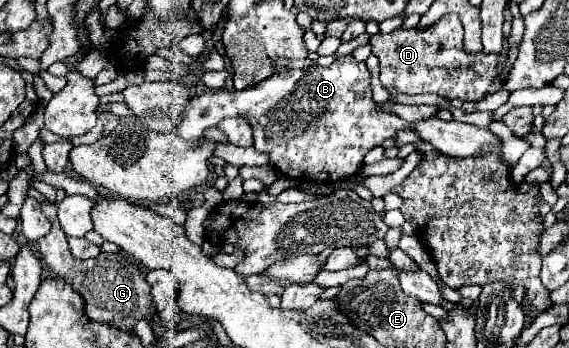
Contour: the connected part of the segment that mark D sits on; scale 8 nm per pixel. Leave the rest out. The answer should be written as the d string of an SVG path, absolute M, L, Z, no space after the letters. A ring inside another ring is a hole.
M443 17L433 25L431 29L417 31L417 29L397 29L393 33L377 33L369 39L373 55L379 57L379 79L381 85L387 91L397 91L397 93L407 93L407 95L417 95L417 93L437 93L445 99L463 99L463 101L473 101L473 99L483 99L487 93L497 91L501 85L495 83L499 73L505 69L507 61L499 65L499 55L485 55L485 53L463 53L463 27L459 25L459 17Z

